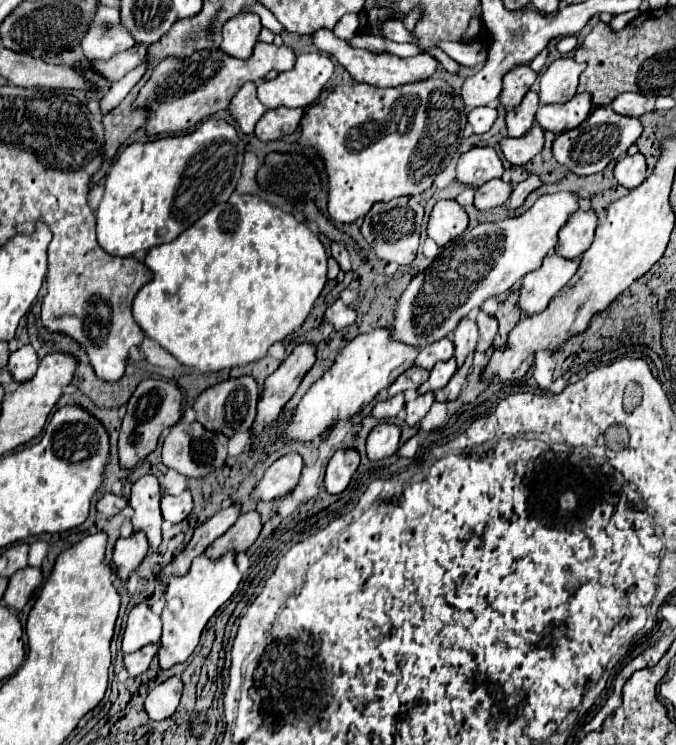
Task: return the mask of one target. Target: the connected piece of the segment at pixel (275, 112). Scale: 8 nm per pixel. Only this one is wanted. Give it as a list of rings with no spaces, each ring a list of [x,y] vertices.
[[[290,107],[270,109],[262,115],[254,133],[260,141],[282,139],[282,137],[296,131],[302,117],[304,117],[304,109],[300,109],[300,107],[296,107],[296,109],[290,109]]]

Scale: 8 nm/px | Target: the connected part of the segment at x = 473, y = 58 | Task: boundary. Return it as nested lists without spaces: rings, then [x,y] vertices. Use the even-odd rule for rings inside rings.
[[[474,41],[474,43],[442,43],[442,51],[466,67],[474,67],[478,63],[484,63],[488,57],[488,45],[480,43],[480,41]]]

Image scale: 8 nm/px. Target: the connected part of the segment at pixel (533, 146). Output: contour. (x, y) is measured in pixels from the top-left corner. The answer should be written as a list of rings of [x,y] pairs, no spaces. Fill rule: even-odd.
[[[534,123],[532,129],[522,137],[504,137],[500,141],[504,157],[514,165],[528,163],[536,153],[542,151],[544,145],[544,129]]]

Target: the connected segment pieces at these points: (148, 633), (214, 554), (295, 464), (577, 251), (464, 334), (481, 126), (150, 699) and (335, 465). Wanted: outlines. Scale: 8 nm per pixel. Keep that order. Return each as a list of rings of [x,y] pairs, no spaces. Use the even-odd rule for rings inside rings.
[[[138,603],[128,613],[124,639],[122,639],[122,651],[124,653],[134,653],[134,651],[142,649],[144,645],[158,643],[160,635],[162,635],[160,617],[154,615],[146,603]]]
[[[256,511],[244,513],[238,517],[238,521],[222,537],[218,537],[208,547],[208,551],[204,555],[212,561],[218,561],[226,553],[244,553],[250,545],[254,545],[260,531],[262,531],[260,515]]]
[[[286,453],[276,459],[264,473],[262,481],[252,491],[252,501],[274,501],[290,493],[302,471],[302,457],[298,453]]]
[[[578,211],[578,215],[574,215],[574,219],[570,219],[570,223],[566,223],[566,227],[562,227],[560,231],[560,241],[556,247],[556,253],[564,259],[576,259],[580,257],[594,239],[594,231],[596,231],[596,213],[590,211]]]
[[[464,317],[458,327],[454,329],[454,345],[456,345],[456,351],[454,351],[454,359],[458,363],[458,367],[462,367],[464,359],[476,351],[476,345],[478,345],[478,327],[476,327],[476,321]]]
[[[490,105],[474,107],[468,113],[468,123],[474,127],[474,133],[486,133],[494,121],[496,121],[496,109]]]
[[[178,675],[156,685],[148,693],[146,703],[144,703],[150,719],[166,719],[166,717],[174,715],[174,711],[180,703],[180,697],[182,697],[182,689],[184,689],[184,685]]]
[[[340,449],[334,453],[334,457],[330,459],[328,467],[326,467],[326,477],[324,477],[324,487],[326,491],[332,495],[338,495],[342,493],[352,475],[356,473],[358,469],[358,463],[360,463],[360,455],[354,451],[354,449]]]

